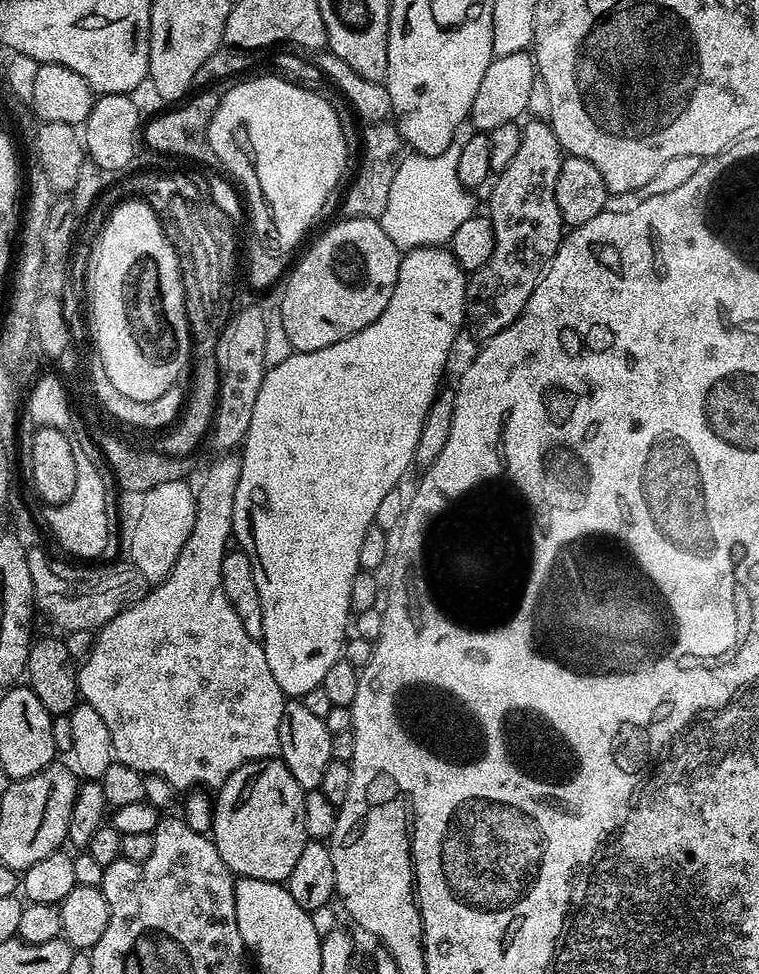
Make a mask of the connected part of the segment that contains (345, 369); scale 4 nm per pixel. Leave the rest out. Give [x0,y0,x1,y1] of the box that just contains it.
[232,268,467,698]

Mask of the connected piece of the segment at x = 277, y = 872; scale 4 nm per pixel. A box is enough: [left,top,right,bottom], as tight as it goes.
[210,758,310,884]

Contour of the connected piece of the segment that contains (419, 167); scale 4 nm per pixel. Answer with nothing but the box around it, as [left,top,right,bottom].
[378,142,477,250]

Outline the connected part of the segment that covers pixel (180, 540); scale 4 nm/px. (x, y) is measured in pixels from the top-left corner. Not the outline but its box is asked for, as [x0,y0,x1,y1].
[126,478,196,586]

